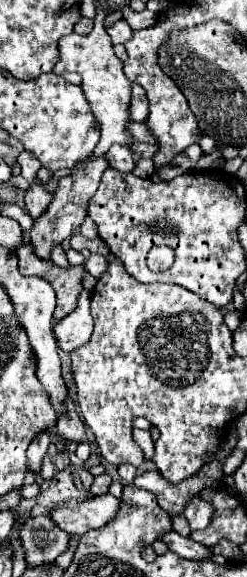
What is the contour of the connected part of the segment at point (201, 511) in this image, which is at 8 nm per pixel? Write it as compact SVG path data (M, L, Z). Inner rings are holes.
M197 493L197 495L193 495L191 501L185 503L183 515L189 521L193 531L195 529L207 529L211 519L213 519L213 515L215 515L215 509L213 509L213 505L209 501L203 501L201 495Z

